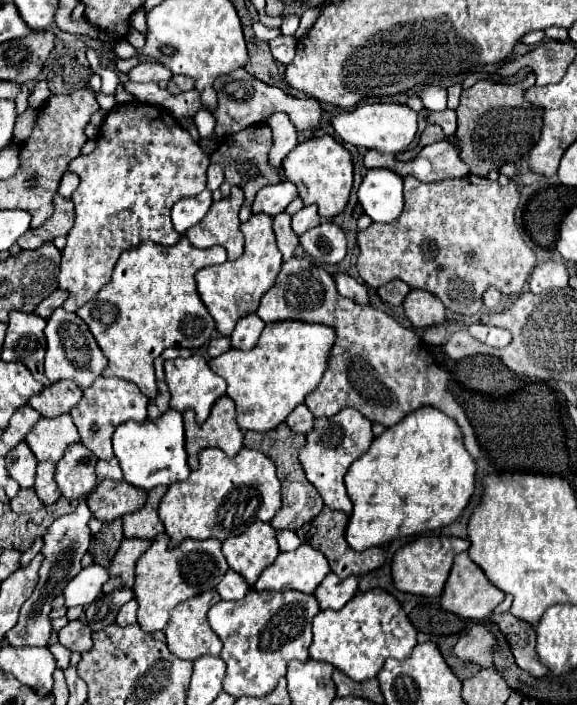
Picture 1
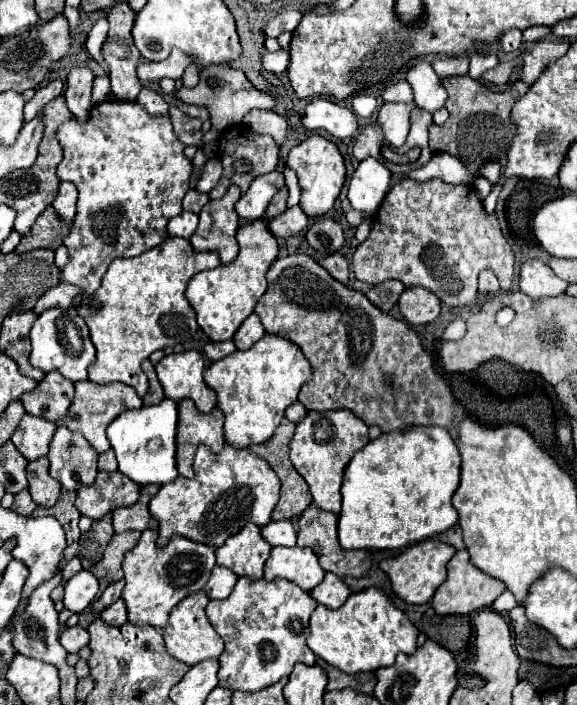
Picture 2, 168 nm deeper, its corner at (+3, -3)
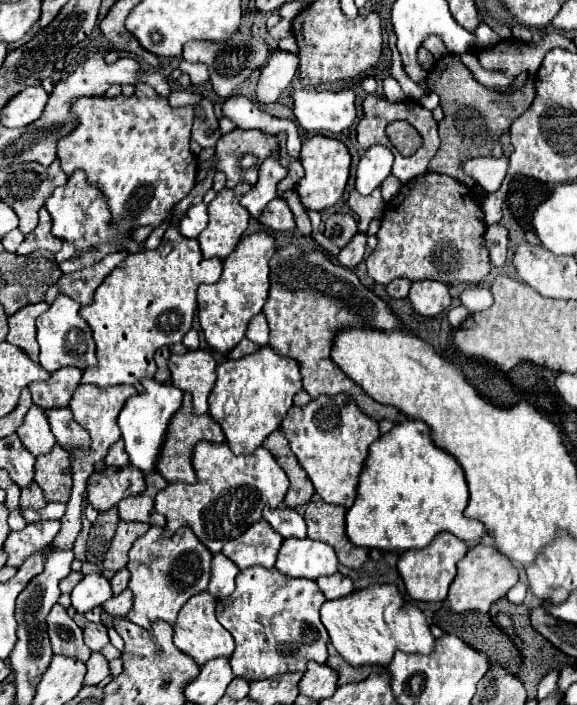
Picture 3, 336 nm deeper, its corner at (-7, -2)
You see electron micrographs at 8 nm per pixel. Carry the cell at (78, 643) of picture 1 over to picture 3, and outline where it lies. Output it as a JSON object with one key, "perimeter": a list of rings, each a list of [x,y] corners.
{"perimeter":[[[86,623],[86,627],[84,627],[84,643],[92,651],[102,651],[110,643],[110,639],[106,635],[106,627],[102,623]]]}

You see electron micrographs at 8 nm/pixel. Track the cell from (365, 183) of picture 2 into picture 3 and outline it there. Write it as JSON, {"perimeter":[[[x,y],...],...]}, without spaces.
{"perimeter":[[[370,147],[356,169],[356,191],[360,195],[370,195],[392,173],[392,163],[394,155],[388,147]]]}

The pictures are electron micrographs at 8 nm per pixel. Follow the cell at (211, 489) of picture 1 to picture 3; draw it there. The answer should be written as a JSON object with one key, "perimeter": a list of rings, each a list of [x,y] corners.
{"perimeter":[[[202,441],[194,447],[192,463],[198,481],[194,485],[168,483],[156,497],[156,511],[168,521],[164,535],[170,537],[180,527],[188,527],[212,553],[220,553],[226,541],[240,537],[252,523],[260,521],[264,507],[280,507],[290,487],[284,469],[264,447],[252,455],[234,455],[226,443]]]}

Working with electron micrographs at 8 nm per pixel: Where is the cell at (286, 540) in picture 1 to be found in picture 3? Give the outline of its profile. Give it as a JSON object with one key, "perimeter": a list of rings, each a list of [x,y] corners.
{"perimeter":[[[278,507],[278,509],[264,509],[264,519],[278,531],[284,539],[296,537],[304,539],[306,537],[306,523],[302,515],[296,509],[288,507]]]}

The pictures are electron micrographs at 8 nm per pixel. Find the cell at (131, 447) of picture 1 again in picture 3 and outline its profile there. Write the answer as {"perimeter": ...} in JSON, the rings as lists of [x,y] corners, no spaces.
{"perimeter":[[[144,381],[144,393],[134,395],[126,401],[124,409],[120,411],[118,417],[118,425],[122,431],[122,439],[126,445],[126,451],[130,455],[130,463],[134,467],[138,467],[142,473],[154,473],[162,445],[166,441],[166,433],[168,433],[168,425],[172,421],[172,417],[176,415],[176,411],[182,405],[182,397],[184,393],[174,387],[174,385],[162,385],[158,381]]]}

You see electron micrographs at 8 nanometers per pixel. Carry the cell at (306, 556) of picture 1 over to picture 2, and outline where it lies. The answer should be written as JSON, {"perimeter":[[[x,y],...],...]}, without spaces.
{"perimeter":[[[274,546],[264,566],[264,578],[268,582],[284,578],[296,582],[304,592],[310,592],[316,584],[320,584],[324,574],[326,572],[322,570],[318,556],[310,548],[302,546]]]}

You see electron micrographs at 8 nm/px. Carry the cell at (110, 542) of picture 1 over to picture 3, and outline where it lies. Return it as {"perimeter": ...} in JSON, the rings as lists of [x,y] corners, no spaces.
{"perimeter":[[[110,509],[106,513],[100,513],[98,519],[94,521],[88,537],[88,547],[86,547],[86,559],[90,563],[100,563],[108,551],[108,545],[112,543],[116,525],[118,525],[118,509]]]}

